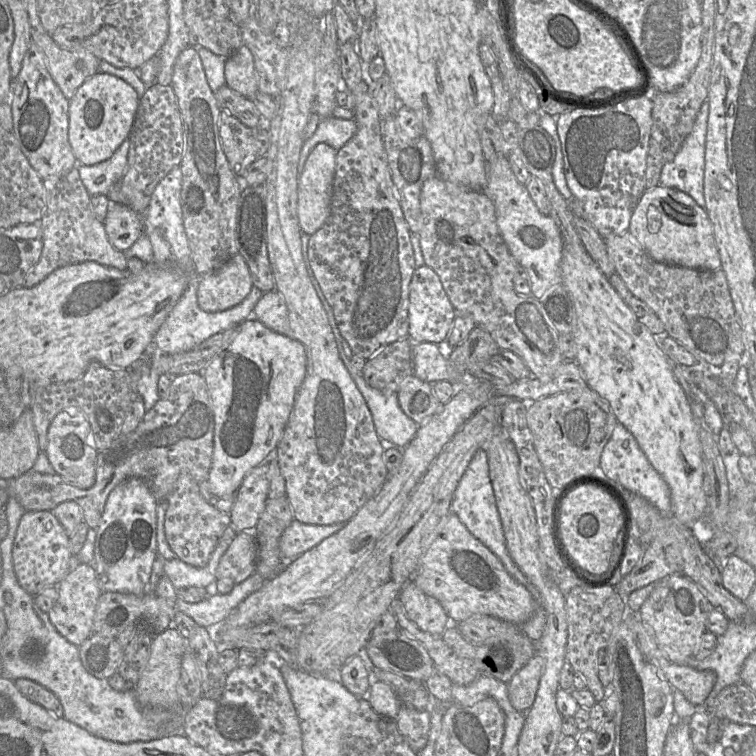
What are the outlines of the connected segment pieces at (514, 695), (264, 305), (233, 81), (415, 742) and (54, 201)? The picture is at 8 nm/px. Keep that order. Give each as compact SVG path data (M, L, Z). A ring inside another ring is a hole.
M535 654L507 683L508 696L515 710L526 713L532 706L544 670L544 659Z
M277 291L263 293L250 318L258 320L276 333L287 334L288 309L284 298Z
M245 44L227 58L225 81L231 89L253 101L258 92L258 78L253 54Z
M402 705L394 719L397 729L409 747L419 754L425 747L430 731L430 713Z
M77 166L64 174L44 179L43 186L46 192L46 207L40 220L43 249L39 261L26 276L24 287L34 287L60 267L86 261L126 271L127 258L124 252L112 246L104 222L93 215L92 197L81 181Z

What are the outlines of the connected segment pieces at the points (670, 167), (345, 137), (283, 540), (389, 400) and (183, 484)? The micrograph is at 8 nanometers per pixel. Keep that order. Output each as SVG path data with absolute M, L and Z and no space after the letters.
M709 103L702 104L691 133L674 159L662 168L659 185L678 189L705 209L704 171Z
M334 116L321 119L314 134L303 143L298 163L298 181L310 152L318 143L325 142L338 151L354 136L356 130L354 119Z
M293 519L283 531L279 541L283 564L287 566L300 555L341 530L344 525L345 523L331 525L305 524Z
M336 341L340 359L353 378L358 390L371 412L374 427L380 440L393 443L396 448L404 448L414 438L419 425L401 409L397 390L379 390L371 387L352 367L344 354L342 344Z
M187 472L180 473L173 491L165 502L168 507L164 529L171 550L183 562L194 567L204 567L219 542L220 536L231 523L229 513L221 512L210 505L202 497L199 483Z

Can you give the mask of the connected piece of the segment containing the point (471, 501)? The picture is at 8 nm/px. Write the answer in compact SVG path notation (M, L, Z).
M485 448L478 449L471 459L453 494L450 510L458 516L467 530L477 540L479 540L495 556L498 557L509 575L512 576L518 583L525 586L531 596L534 598L535 611L525 623L520 625L520 629L536 644L536 642L542 636L546 624L546 613L540 603L540 595L538 590L533 584L529 582L527 577L515 564L508 553L503 527L489 477L488 458Z

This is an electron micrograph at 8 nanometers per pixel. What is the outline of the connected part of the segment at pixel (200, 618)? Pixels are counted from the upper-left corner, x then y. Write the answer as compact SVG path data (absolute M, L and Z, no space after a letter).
M253 573L241 583L235 584L228 594L207 596L198 603L188 603L177 595L175 611L188 615L197 625L207 628L224 621L245 598L260 589L266 580Z

